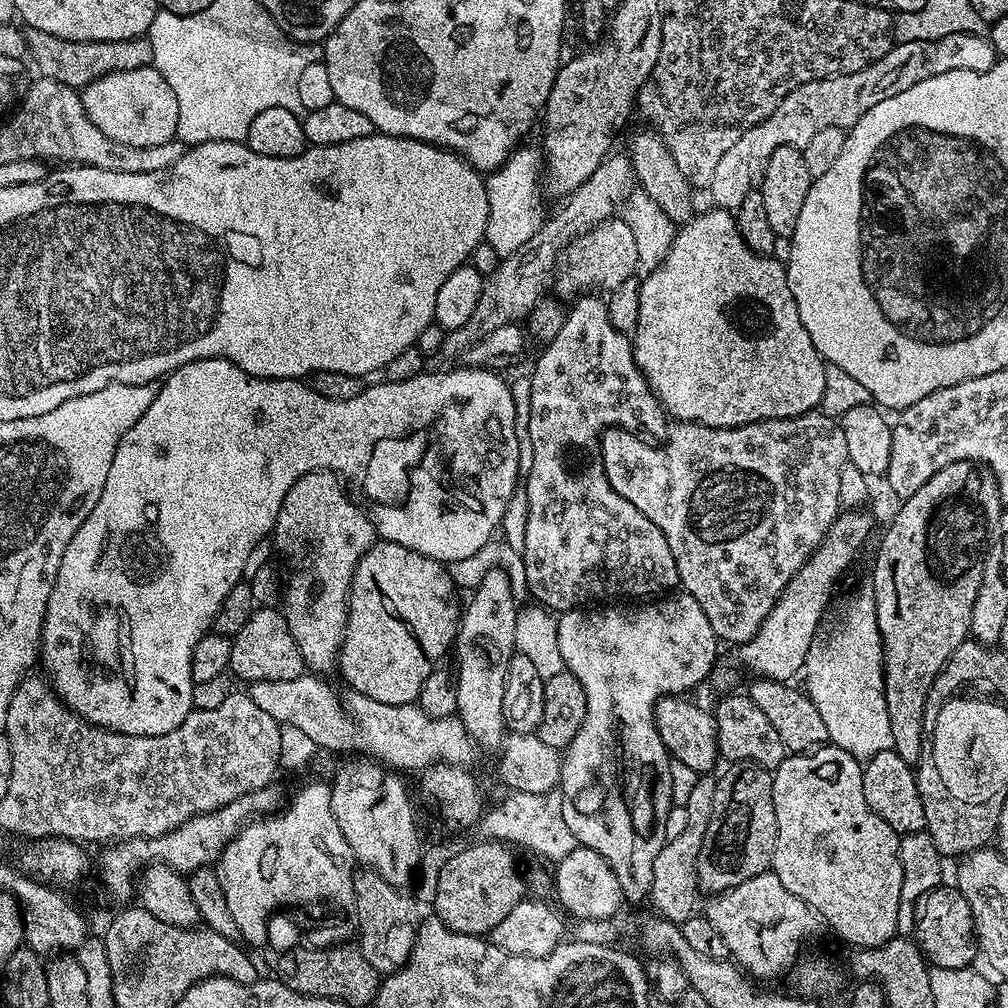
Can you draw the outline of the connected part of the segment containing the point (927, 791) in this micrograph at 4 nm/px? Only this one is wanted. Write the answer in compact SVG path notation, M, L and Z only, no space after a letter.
M926 734L922 738L920 762L915 765L914 771L918 794L922 798L922 810L926 810L926 830L930 838L934 838L934 846L938 846L941 856L945 858L962 858L989 847L995 841L1002 808L968 808L968 804L956 804L956 800L948 800L948 796L944 796L944 784L940 784L940 776L932 772L933 765L932 738Z

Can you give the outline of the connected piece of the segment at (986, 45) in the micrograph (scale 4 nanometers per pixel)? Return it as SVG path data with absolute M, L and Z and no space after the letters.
M955 32L937 40L893 43L885 56L854 74L806 82L786 94L770 118L746 130L742 138L738 138L738 142L734 142L734 146L718 158L718 166L714 166L714 176L706 189L707 195L712 195L711 203L715 207L738 209L752 192L759 189L766 162L778 149L789 144L802 150L820 128L853 128L870 106L878 106L878 102L894 98L894 94L902 94L902 90L910 90L910 86L918 86L918 82L934 78L934 74L946 74L950 70L985 72L996 64L997 59L995 47L987 35Z

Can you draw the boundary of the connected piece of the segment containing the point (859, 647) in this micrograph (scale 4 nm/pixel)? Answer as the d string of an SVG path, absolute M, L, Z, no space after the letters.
M871 595L856 596L848 604L848 609L841 616L840 621L833 626L828 632L828 640L817 638L812 643L808 651L808 657L802 669L803 691L807 692L810 699L814 702L814 706L818 706L818 714L822 714L822 722L826 722L826 730L828 731L828 739L835 747L846 750L846 754L850 754L861 762L867 762L874 754L882 754L882 750L893 750L892 735L890 734L890 714L886 714L886 694L884 693L884 640L880 636L878 630L878 618L876 617L876 607L872 601Z

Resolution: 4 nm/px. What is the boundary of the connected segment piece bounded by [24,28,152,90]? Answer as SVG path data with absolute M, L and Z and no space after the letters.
M28 28L24 32L27 55L45 80L57 80L71 88L82 90L90 82L102 78L107 72L147 68L152 62L152 51L147 38L139 36L118 42L66 42L66 38L54 38L43 30Z

